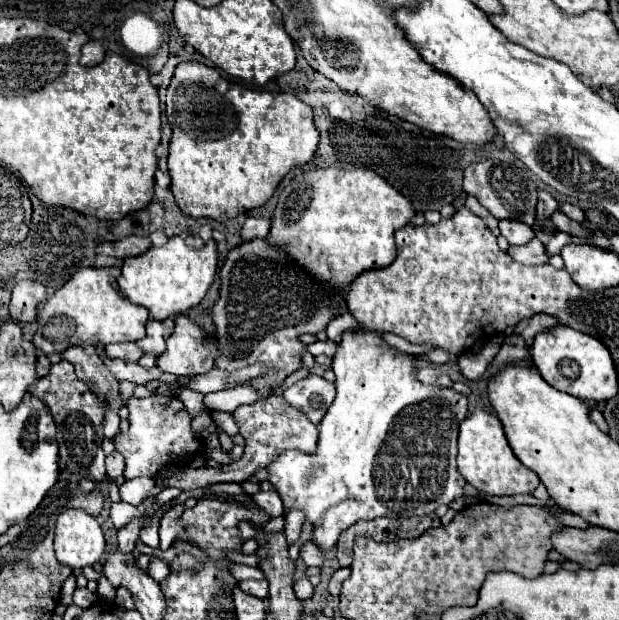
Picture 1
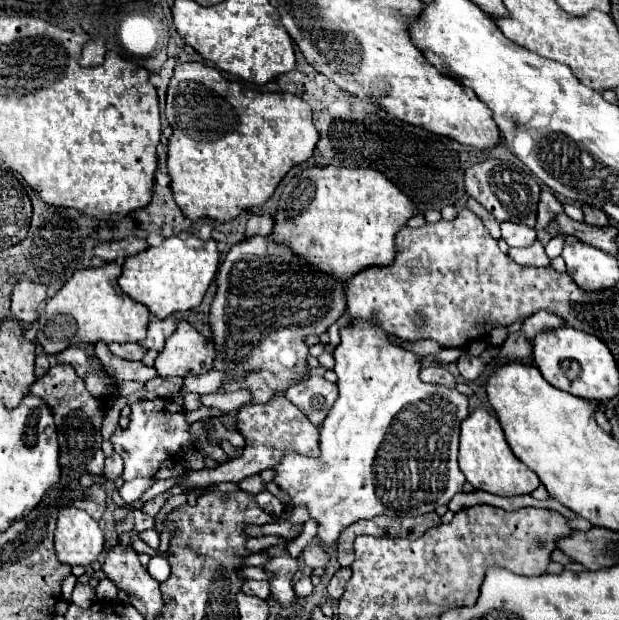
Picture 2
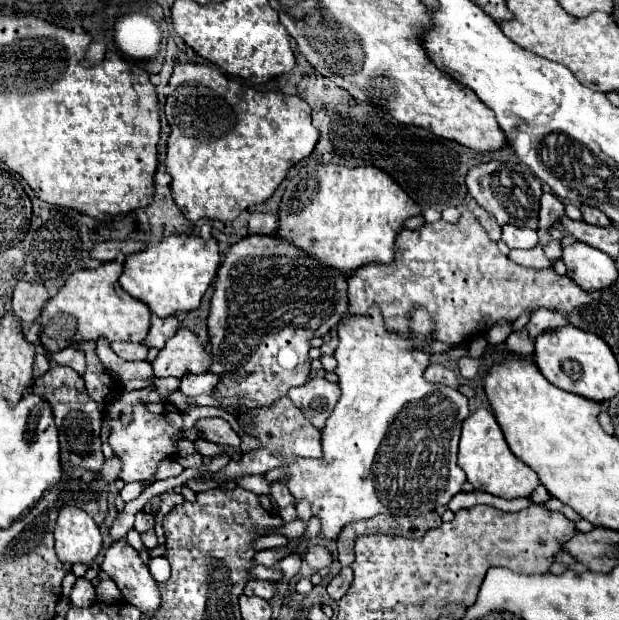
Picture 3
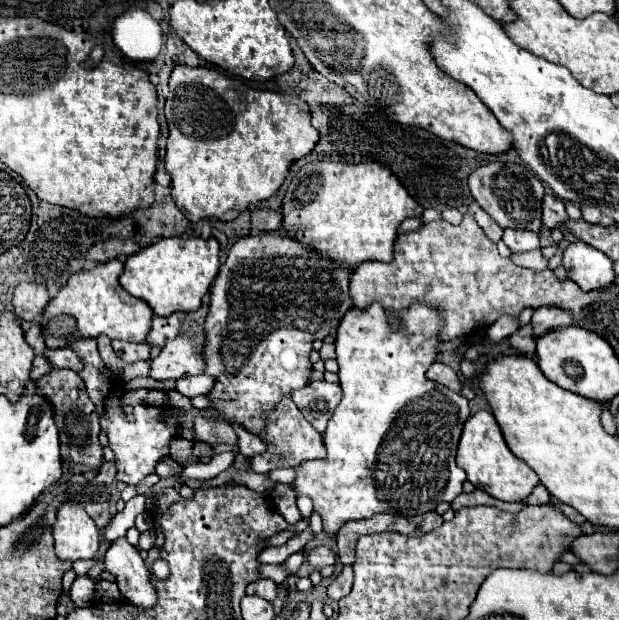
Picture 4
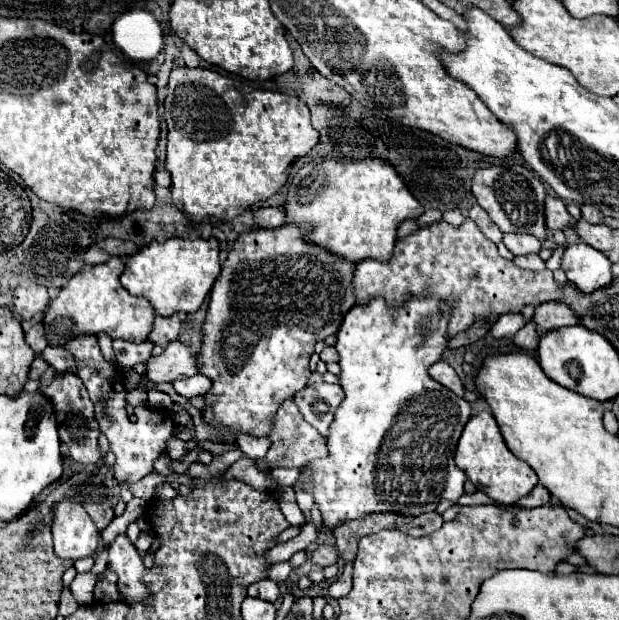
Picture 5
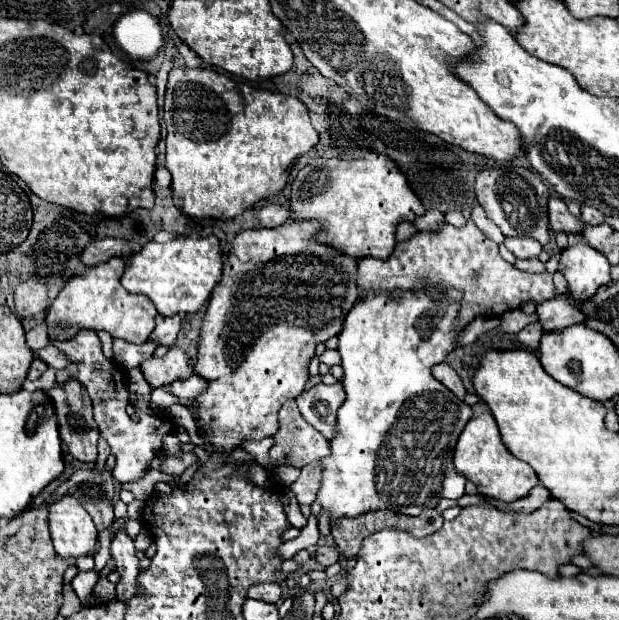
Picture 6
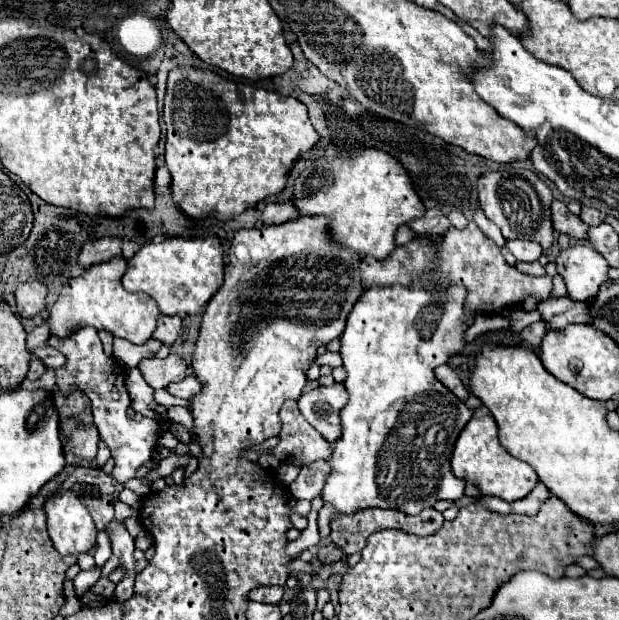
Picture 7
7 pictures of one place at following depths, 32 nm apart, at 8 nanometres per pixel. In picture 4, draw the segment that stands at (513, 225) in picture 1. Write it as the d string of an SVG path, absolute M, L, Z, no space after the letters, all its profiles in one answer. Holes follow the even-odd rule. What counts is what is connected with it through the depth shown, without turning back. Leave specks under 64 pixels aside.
M506 228L506 230L504 230L502 242L504 242L510 250L516 250L516 252L534 250L534 248L540 246L536 232L530 232L530 230L512 230L512 228Z

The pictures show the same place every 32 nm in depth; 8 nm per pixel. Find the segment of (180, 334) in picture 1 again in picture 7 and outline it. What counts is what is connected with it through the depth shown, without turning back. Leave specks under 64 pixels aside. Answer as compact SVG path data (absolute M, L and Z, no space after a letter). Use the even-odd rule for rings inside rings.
M170 352L164 360L160 360L160 358L142 360L138 368L140 368L144 380L154 390L156 388L166 388L172 382L180 382L182 378L186 378L190 374L188 362L176 352Z

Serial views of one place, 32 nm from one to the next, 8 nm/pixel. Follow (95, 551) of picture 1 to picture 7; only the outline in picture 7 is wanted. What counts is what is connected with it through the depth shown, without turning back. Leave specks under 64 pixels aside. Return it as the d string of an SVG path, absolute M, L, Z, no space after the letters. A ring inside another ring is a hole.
M56 492L44 504L48 532L60 556L80 556L96 546L96 526L74 492Z

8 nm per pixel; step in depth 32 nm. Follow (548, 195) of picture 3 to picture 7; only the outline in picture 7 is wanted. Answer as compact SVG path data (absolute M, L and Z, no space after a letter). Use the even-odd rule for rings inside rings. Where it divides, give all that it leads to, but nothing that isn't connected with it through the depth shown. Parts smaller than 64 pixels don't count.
M552 200L550 210L552 210L552 226L556 232L564 232L564 234L574 236L574 238L586 238L588 226L578 216L570 214L570 210L566 208L564 202Z

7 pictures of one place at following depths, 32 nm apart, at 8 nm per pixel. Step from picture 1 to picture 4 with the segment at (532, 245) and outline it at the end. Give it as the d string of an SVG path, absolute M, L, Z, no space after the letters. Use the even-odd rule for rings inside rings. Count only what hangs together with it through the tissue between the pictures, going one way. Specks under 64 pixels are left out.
M540 248L530 250L530 252L512 252L510 258L516 264L526 266L526 268L532 268L532 270L544 270L544 268L548 268L548 260L542 256L542 250Z

